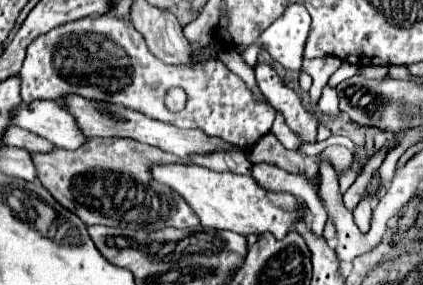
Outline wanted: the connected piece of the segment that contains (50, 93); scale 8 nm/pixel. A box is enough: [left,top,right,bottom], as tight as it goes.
[20,16,278,150]

